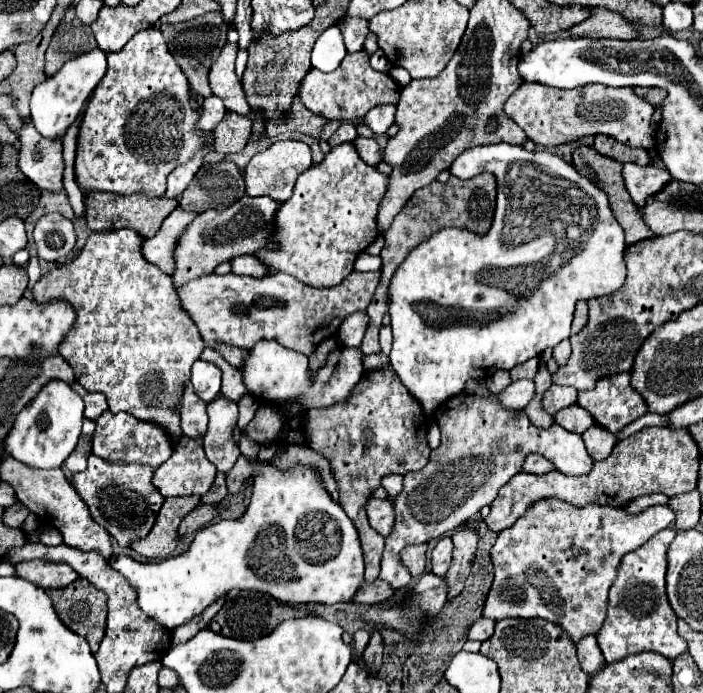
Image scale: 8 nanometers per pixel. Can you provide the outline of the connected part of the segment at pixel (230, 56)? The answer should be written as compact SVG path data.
M230 42L222 48L218 60L210 68L210 88L214 96L222 98L226 110L242 114L242 116L252 116L252 110L248 108L246 96L242 92L242 84L234 72L236 50L238 46Z

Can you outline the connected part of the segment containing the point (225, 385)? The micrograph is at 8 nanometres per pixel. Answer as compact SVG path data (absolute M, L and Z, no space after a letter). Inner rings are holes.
M206 348L200 356L202 360L210 360L210 362L216 362L220 368L222 368L222 396L224 398L230 398L234 402L238 402L242 396L250 394L248 388L244 386L244 380L242 380L242 372L234 366L230 366L216 350L210 350Z

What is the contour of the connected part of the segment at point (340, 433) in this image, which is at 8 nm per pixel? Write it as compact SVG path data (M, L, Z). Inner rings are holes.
M388 366L366 372L344 402L328 408L308 410L302 420L302 430L304 444L328 458L332 464L340 488L340 504L360 534L366 562L364 580L374 582L380 572L384 536L370 528L364 504L368 502L372 490L380 486L382 476L404 476L408 472L424 468L430 456L430 448L426 444L428 418L424 416L420 404L404 388L396 372Z

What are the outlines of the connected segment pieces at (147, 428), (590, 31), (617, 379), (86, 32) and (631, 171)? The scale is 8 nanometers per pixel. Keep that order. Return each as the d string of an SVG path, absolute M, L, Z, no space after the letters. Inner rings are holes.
M110 410L102 412L102 416L96 420L96 432L94 432L94 448L92 452L108 462L136 462L136 464L148 464L154 470L164 464L170 454L172 454L172 444L168 440L168 434L164 430L160 430L154 424L148 422L140 422L134 416L130 416L128 412L120 412L120 414L112 414Z
M604 6L592 8L592 16L584 20L584 24L576 24L576 28L570 28L570 34L588 38L622 38L622 40L638 38L638 30L628 18Z
M620 372L620 374L614 374L614 376L606 376L602 380L598 380L592 390L578 392L576 404L580 408L588 410L590 416L594 418L594 422L598 426L606 428L612 434L622 432L624 426L632 424L636 418L640 418L640 416L644 416L648 412L648 406L644 406L644 398L634 388L630 388L630 374L628 372Z
M78 18L70 24L62 24L52 36L52 42L46 50L46 76L52 76L56 70L62 68L64 62L92 48L96 48L96 40L90 26L82 24Z
M624 164L624 182L638 208L644 208L646 200L658 194L664 188L664 184L668 184L668 180L672 180L670 172L654 164L644 168L636 164Z

